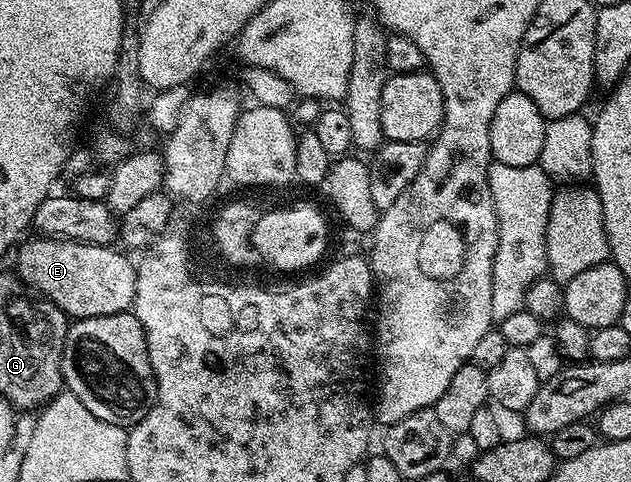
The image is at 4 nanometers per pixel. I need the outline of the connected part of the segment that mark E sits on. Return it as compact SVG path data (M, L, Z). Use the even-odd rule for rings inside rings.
M61 238L34 239L38 240L27 239L17 249L16 274L27 289L51 300L67 317L83 320L107 316L125 312L133 305L138 270L125 251L105 244L81 244Z

